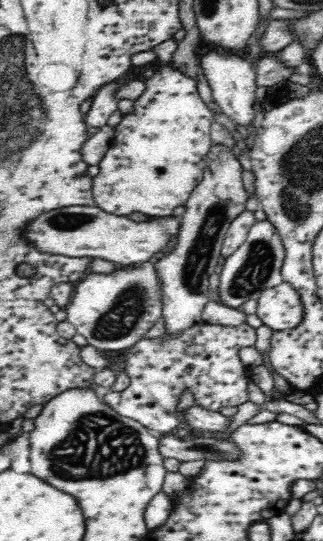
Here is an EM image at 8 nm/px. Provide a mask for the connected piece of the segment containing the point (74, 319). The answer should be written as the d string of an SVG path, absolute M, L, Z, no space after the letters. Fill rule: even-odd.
M145 261L143 267L120 269L113 274L91 273L75 283L71 303L63 308L67 311L67 322L88 340L88 344L101 350L126 351L135 346L140 336L162 318L161 284L156 277L154 266Z

